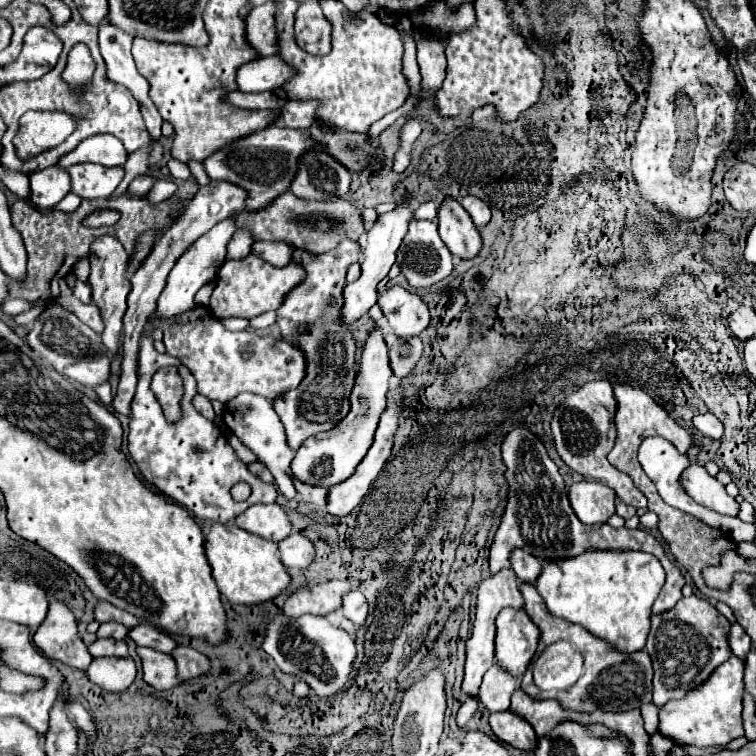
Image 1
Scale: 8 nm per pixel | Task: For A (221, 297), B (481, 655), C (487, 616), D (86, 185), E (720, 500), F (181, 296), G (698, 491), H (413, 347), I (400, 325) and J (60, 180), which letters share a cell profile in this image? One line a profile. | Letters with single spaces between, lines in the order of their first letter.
A
B C
D
E G
F
H
I
J

